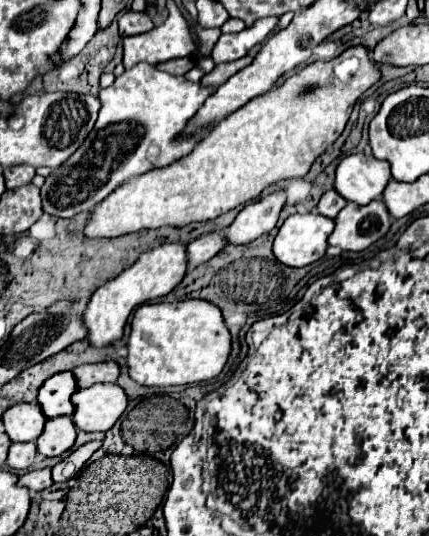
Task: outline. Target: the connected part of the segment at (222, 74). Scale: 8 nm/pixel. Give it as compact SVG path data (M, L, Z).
M243 56L243 58L239 58L239 60L227 62L227 64L217 64L209 74L205 74L205 76L201 78L201 86L213 86L213 88L221 86L221 84L227 82L235 72L239 72L239 70L245 68L245 66L249 66L251 60L253 60L251 56Z

